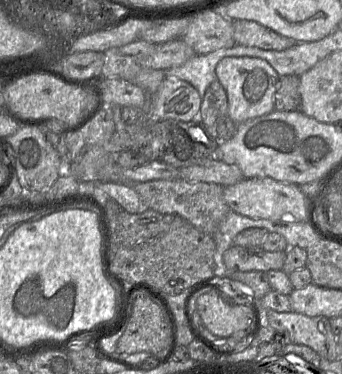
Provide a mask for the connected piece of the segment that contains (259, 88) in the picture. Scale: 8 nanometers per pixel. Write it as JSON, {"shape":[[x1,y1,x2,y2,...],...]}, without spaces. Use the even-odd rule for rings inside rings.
{"shape":[[225,57,215,68,216,78,223,86,228,100,228,116,236,124,263,116,275,110,274,95,278,88,280,76,265,60,257,57]]}

